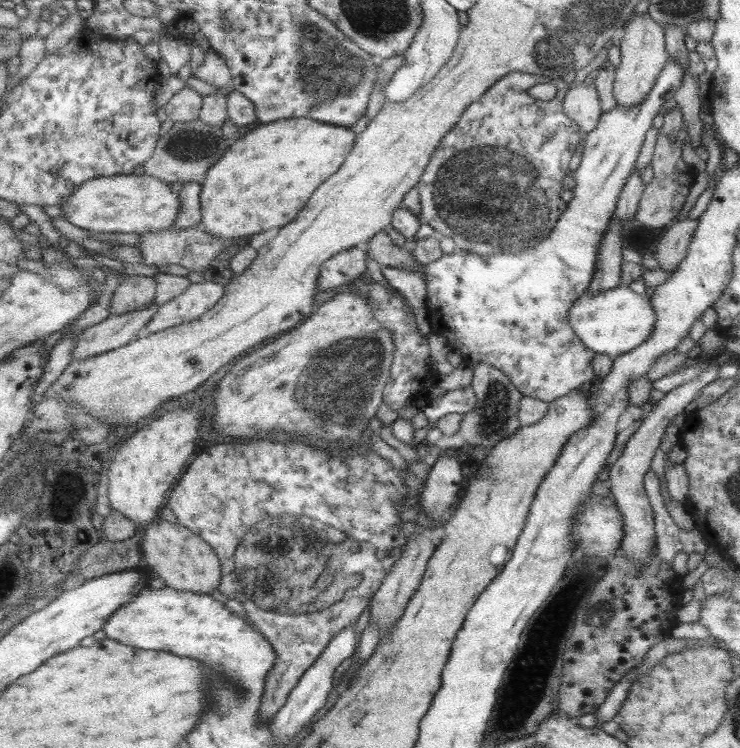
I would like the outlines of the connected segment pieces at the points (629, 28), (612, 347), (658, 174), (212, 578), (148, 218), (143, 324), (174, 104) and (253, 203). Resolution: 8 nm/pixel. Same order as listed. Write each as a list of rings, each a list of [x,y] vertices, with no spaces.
[[[635,13],[624,28],[624,37],[619,45],[621,63],[615,69],[613,96],[618,105],[634,107],[646,100],[658,75],[665,67],[668,59],[665,51],[665,29],[646,13],[644,15]]]
[[[615,286],[592,294],[587,288],[572,305],[569,323],[578,338],[595,353],[608,354],[612,360],[640,346],[653,333],[656,313],[650,298],[632,291],[628,286]]]
[[[659,133],[656,139],[656,149],[652,158],[654,176],[649,185],[645,186],[634,220],[640,221],[644,227],[660,229],[666,227],[682,209],[688,191],[694,183],[698,172],[682,159],[681,136]]]
[[[159,519],[146,528],[143,543],[146,566],[152,574],[161,577],[168,587],[212,595],[224,578],[220,555],[202,535],[196,534],[182,523]]]
[[[148,173],[136,176],[118,174],[94,178],[82,185],[70,200],[62,204],[64,218],[82,230],[90,232],[162,232],[177,224],[183,208],[181,196],[172,190],[172,185]]]
[[[154,302],[144,310],[123,315],[111,314],[104,322],[91,326],[85,334],[81,334],[72,362],[98,358],[101,354],[128,346],[140,338],[139,332],[148,326],[158,311],[159,306]]]
[[[186,86],[167,104],[167,115],[175,123],[188,123],[201,119],[206,97],[198,90]]]
[[[298,118],[283,121],[275,121],[272,123],[264,123],[258,126],[256,130],[248,132],[244,137],[233,140],[233,144],[220,162],[216,163],[207,174],[207,178],[203,182],[203,193],[201,196],[203,202],[202,224],[206,231],[210,234],[225,238],[226,240],[236,240],[240,237],[252,237],[254,234],[262,234],[264,231],[274,228],[281,229],[290,225],[298,219],[298,212],[302,212],[306,208],[306,204],[310,202],[310,198],[314,196],[314,192],[324,185],[324,182],[332,178],[342,166],[348,161],[350,153],[356,147],[358,134],[354,129],[346,126],[332,125],[326,122],[314,120],[312,118]]]

